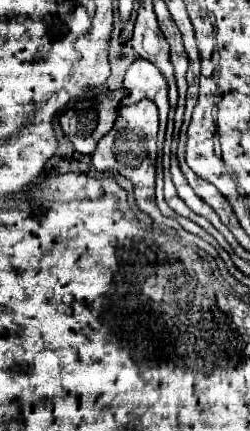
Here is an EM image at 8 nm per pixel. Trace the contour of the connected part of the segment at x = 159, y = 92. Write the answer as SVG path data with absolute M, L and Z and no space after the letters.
M135 60L127 74L125 74L125 90L127 96L121 100L121 106L135 104L137 100L153 100L159 108L159 120L161 120L161 140L165 136L165 124L167 124L167 112L169 112L169 100L167 100L167 82L161 76L161 72L149 62L149 60Z

